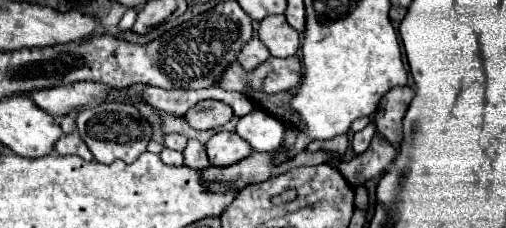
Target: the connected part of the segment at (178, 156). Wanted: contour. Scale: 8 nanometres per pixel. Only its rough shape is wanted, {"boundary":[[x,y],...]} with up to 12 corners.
{"boundary":[[164,148],[162,162],[168,166],[182,166],[184,154]]}

